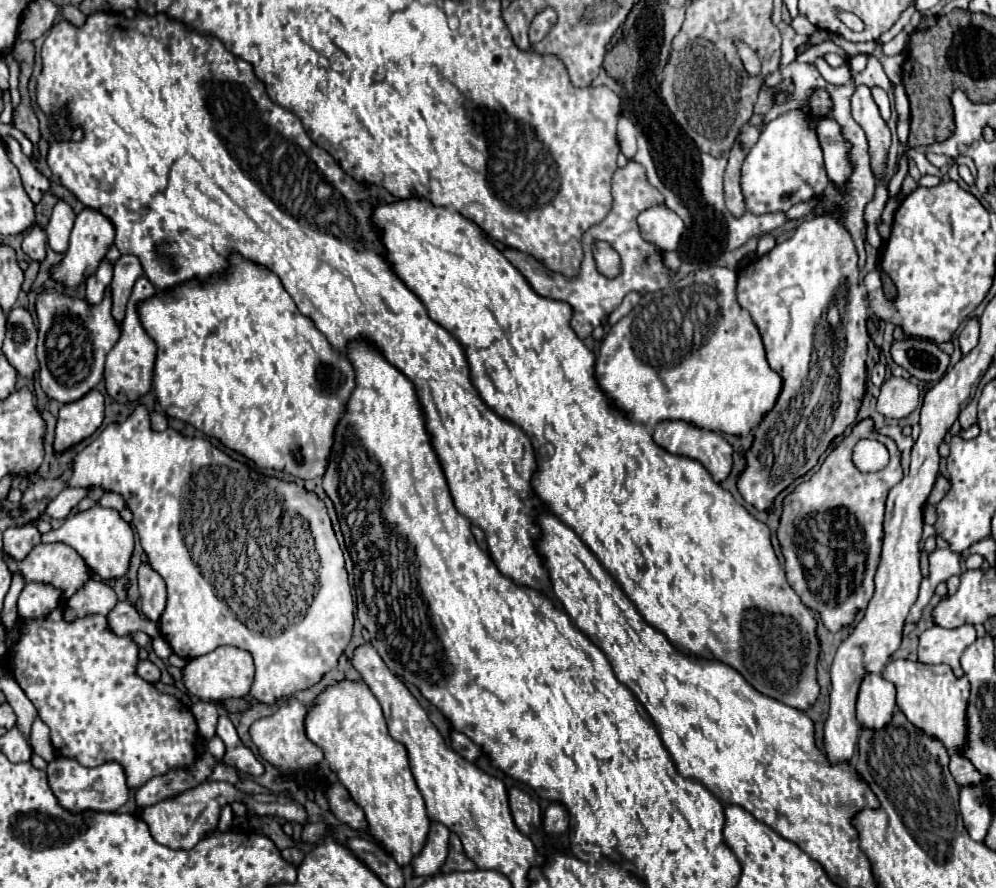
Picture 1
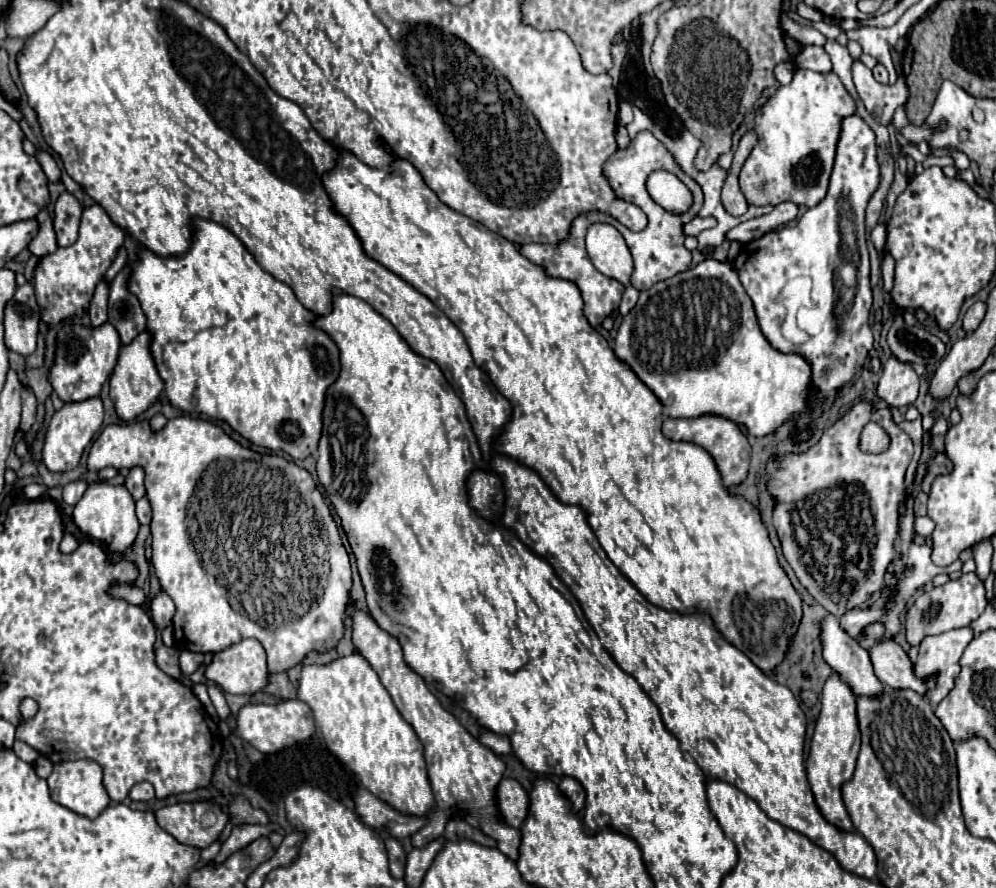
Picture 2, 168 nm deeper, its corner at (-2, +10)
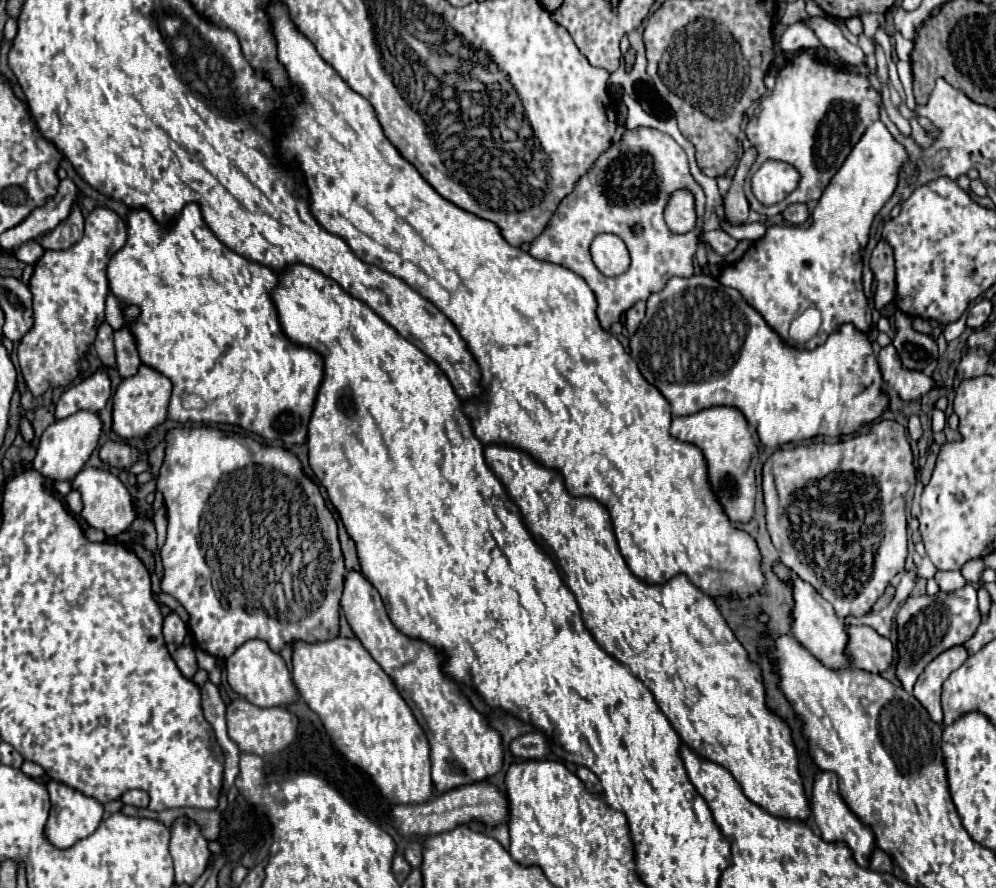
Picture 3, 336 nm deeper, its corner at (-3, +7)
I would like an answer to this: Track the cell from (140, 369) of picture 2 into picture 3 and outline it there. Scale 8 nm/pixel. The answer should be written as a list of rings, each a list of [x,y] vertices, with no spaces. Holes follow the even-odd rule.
[[[140,366],[138,374],[124,378],[112,398],[112,430],[122,438],[146,438],[154,428],[158,428],[168,416],[168,402],[172,394],[172,382],[156,372],[154,368]]]

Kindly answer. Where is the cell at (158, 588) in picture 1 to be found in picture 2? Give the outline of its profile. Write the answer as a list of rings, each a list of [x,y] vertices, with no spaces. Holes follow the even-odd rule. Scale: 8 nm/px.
[[[159,591],[151,601],[151,615],[153,615],[153,621],[157,623],[157,629],[169,625],[173,619],[173,613],[175,613],[175,603],[165,591]]]

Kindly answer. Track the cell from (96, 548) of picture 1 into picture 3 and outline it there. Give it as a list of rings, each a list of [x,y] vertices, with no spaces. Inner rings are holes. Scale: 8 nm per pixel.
[[[84,468],[76,474],[76,478],[72,480],[72,488],[76,492],[80,492],[82,496],[82,502],[84,502],[84,510],[82,510],[82,518],[98,528],[98,530],[104,530],[106,536],[114,538],[116,534],[124,532],[130,528],[132,520],[136,518],[136,512],[132,508],[132,502],[130,502],[130,494],[126,490],[126,486],[122,484],[122,480],[118,476],[114,476],[112,472],[108,470],[102,470],[102,468]]]

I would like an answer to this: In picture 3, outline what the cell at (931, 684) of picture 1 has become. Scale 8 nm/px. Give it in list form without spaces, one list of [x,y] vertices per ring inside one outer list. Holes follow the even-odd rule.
[[[844,626],[848,642],[844,654],[850,664],[874,674],[884,672],[892,662],[892,642],[868,626]]]

